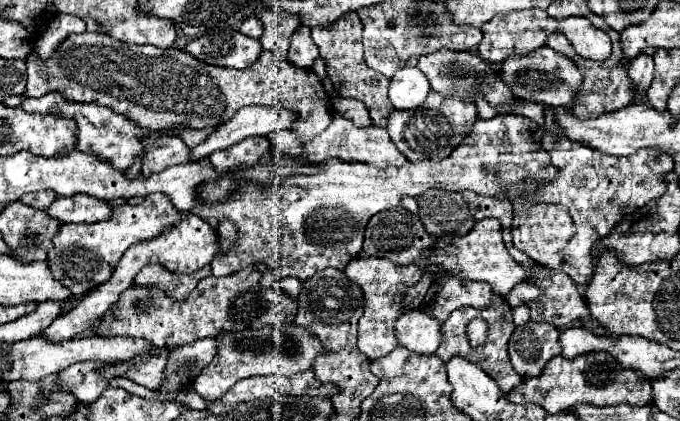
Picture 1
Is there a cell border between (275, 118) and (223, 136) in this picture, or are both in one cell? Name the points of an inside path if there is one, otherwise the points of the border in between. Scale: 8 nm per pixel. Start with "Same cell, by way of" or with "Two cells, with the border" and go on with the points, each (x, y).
Same cell, by way of (247, 120), (225, 132)

